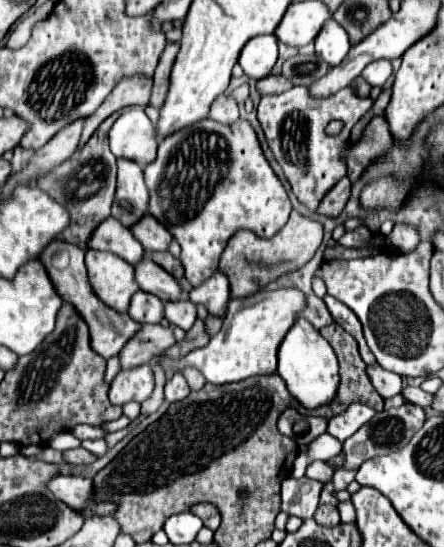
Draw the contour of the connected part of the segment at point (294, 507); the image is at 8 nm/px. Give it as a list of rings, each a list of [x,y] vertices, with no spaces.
[[[289,477],[281,483],[281,511],[301,519],[311,519],[317,511],[321,491],[323,491],[321,481],[309,477],[301,479]]]

